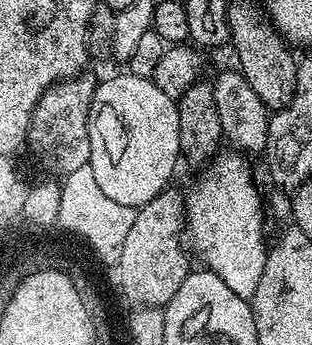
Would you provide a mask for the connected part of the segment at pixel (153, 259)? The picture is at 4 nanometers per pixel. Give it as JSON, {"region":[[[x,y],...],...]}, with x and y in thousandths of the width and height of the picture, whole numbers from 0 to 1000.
{"region":[[[535,542],[529,554],[487,571],[487,583],[439,603],[423,664],[410,672],[410,687],[397,687],[397,722],[385,722],[372,786],[394,849],[429,884],[529,893],[532,875],[564,861],[564,838],[590,826],[590,803],[615,783],[612,742],[590,701],[596,594],[587,557],[571,557],[564,542]]]}

